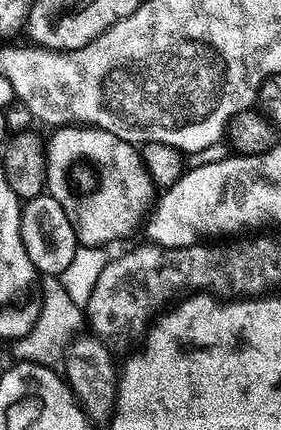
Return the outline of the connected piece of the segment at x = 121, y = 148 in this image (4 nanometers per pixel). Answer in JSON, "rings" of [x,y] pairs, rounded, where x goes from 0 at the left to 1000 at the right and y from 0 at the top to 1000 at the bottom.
{"rings":[[[249,288],[238,293],[199,295],[185,305],[189,314],[171,316],[167,328],[157,333],[160,356],[160,395],[164,414],[160,430],[167,435],[167,449],[192,458],[196,465],[224,479],[228,493],[235,493],[238,512],[249,514],[253,530],[263,533],[267,549],[274,551],[278,565],[292,574],[384,574],[384,563],[416,563],[427,553],[445,553],[456,544],[473,544],[505,533],[509,519],[527,509],[537,481],[552,470],[552,435],[537,409],[523,400],[523,391],[509,381],[502,370],[502,351],[484,337],[452,326],[438,326],[423,316],[409,316],[395,307],[377,302],[356,302],[345,293],[292,293],[285,288]]]}

